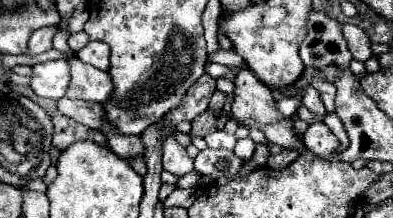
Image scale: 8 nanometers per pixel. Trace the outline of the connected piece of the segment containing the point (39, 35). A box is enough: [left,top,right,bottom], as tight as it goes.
[28,25,58,55]

